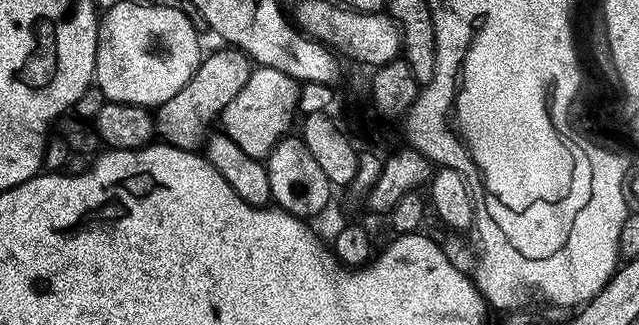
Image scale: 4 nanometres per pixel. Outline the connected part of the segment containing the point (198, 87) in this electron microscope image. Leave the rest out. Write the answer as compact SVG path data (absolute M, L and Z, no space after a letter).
M231 47L209 52L201 60L200 65L190 75L190 83L174 95L165 105L159 106L158 123L163 140L179 149L199 150L213 136L215 127L223 118L230 103L234 103L234 95L246 87L246 79L250 79L254 65L245 53Z

